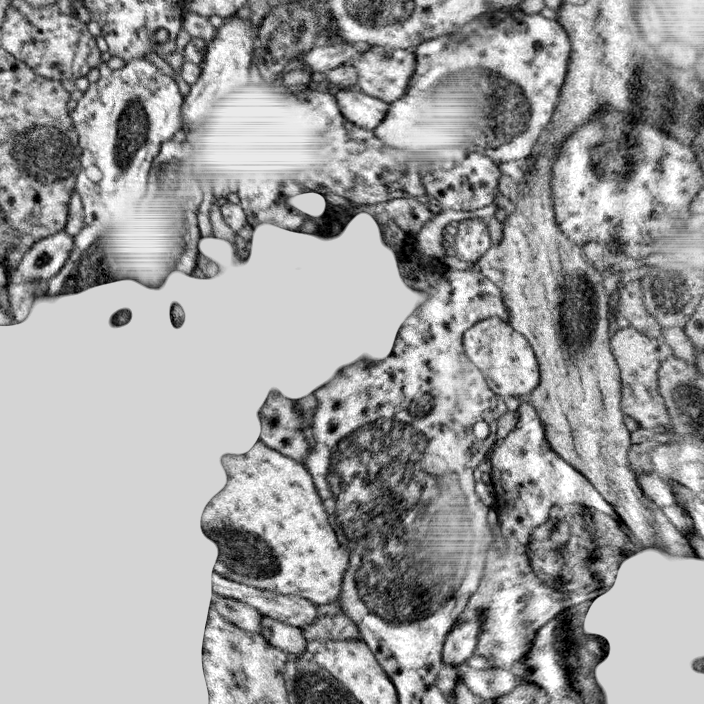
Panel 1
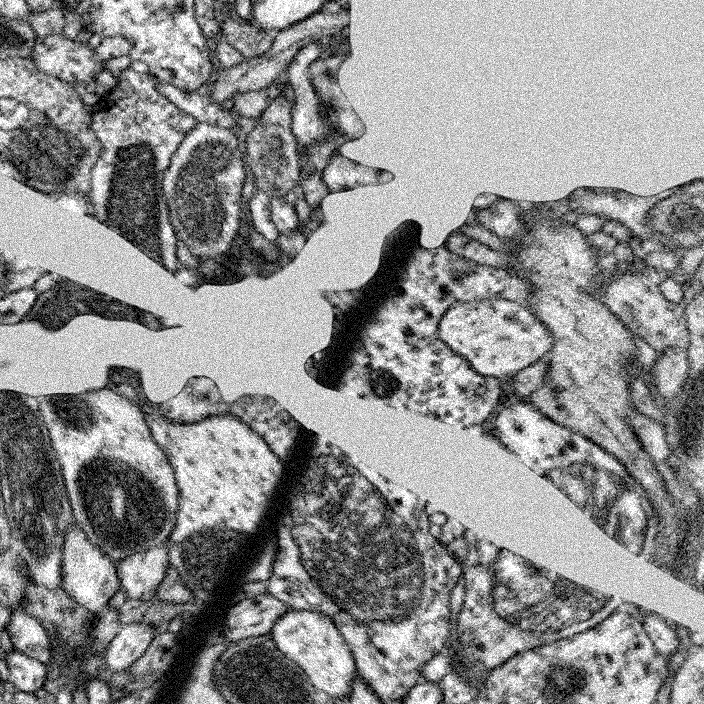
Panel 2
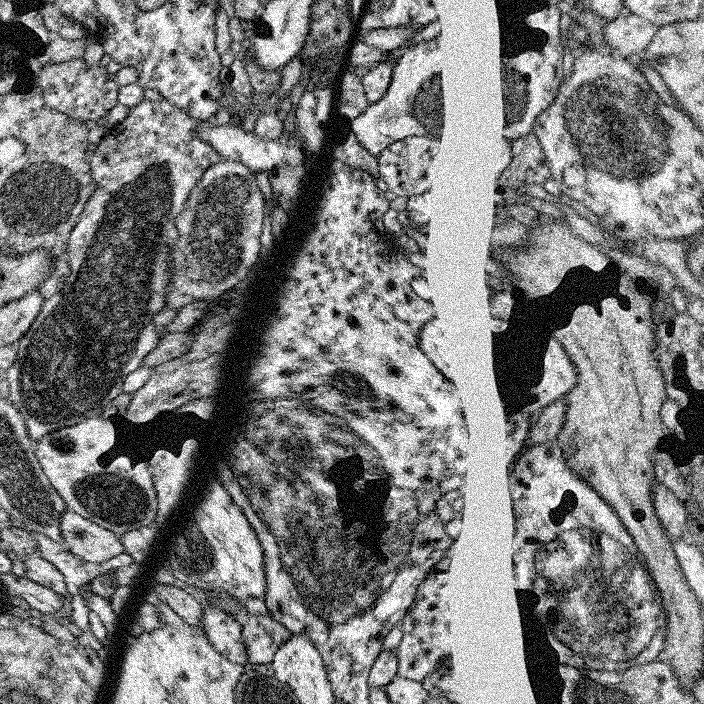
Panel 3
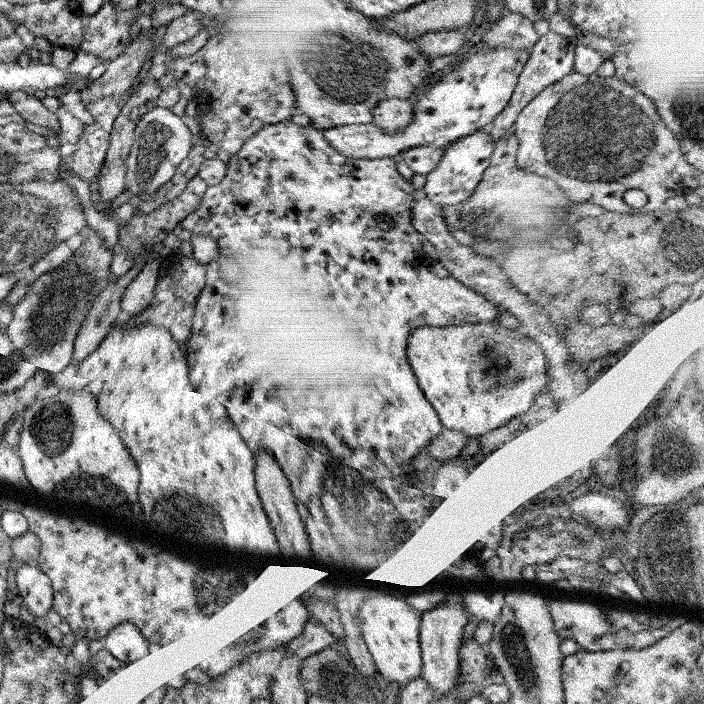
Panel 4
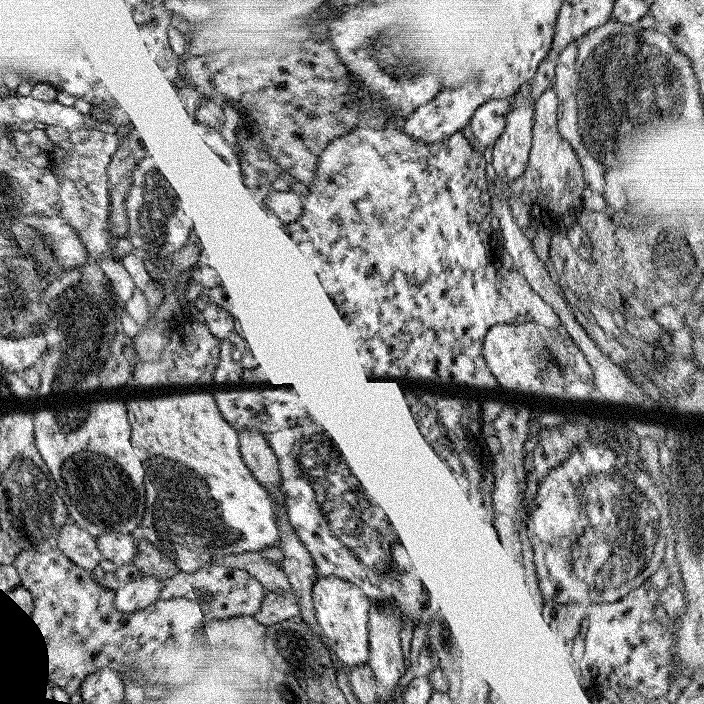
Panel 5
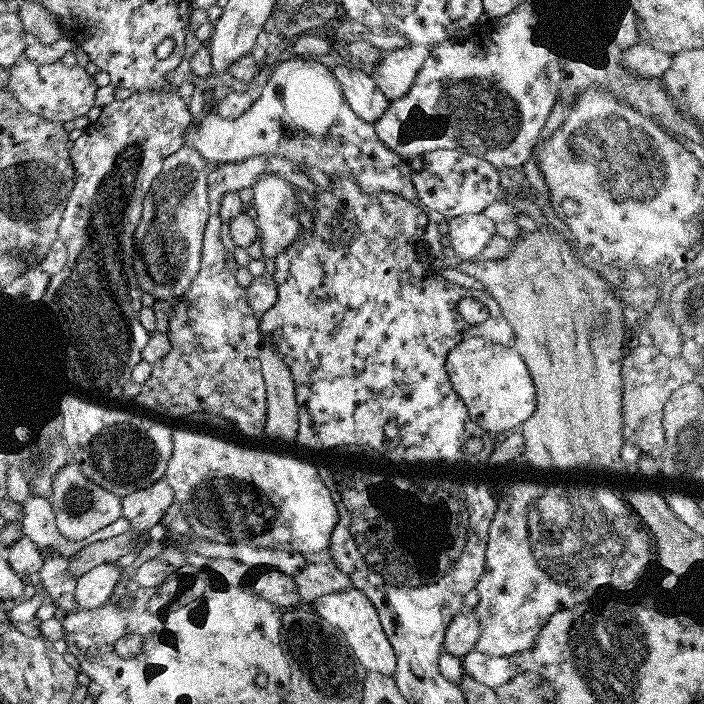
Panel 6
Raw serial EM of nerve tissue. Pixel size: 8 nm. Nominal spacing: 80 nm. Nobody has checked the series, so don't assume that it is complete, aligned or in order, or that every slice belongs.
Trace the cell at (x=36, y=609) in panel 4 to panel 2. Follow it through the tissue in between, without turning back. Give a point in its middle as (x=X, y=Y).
(x=27, y=676)

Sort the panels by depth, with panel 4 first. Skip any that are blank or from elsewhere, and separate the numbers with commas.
4, 5, 2, 3, 6, 1

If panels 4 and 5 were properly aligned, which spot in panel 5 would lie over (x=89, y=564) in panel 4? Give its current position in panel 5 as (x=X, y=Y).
(x=77, y=624)

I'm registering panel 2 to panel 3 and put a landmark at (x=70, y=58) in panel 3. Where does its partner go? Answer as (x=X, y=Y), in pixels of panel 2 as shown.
(x=50, y=26)

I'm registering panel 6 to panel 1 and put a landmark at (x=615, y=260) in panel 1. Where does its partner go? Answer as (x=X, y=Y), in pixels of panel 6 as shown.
(x=643, y=272)

